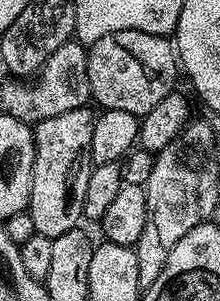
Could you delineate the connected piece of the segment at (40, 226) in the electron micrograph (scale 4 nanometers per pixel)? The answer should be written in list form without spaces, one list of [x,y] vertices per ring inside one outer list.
[[[88,106],[80,107],[79,109],[71,109],[67,113],[59,113],[59,117],[47,117],[42,123],[36,124],[33,127],[33,144],[35,145],[35,161],[33,162],[33,172],[31,173],[31,181],[29,182],[29,206],[27,208],[31,221],[35,221],[35,229],[37,234],[47,237],[53,240],[55,237],[59,237],[63,233],[68,231],[78,230],[79,224],[82,222],[85,210],[83,209],[83,201],[87,197],[87,181],[89,180],[89,174],[93,172],[94,161],[91,157],[91,129],[93,128],[93,120],[95,118],[94,112],[89,112]]]

